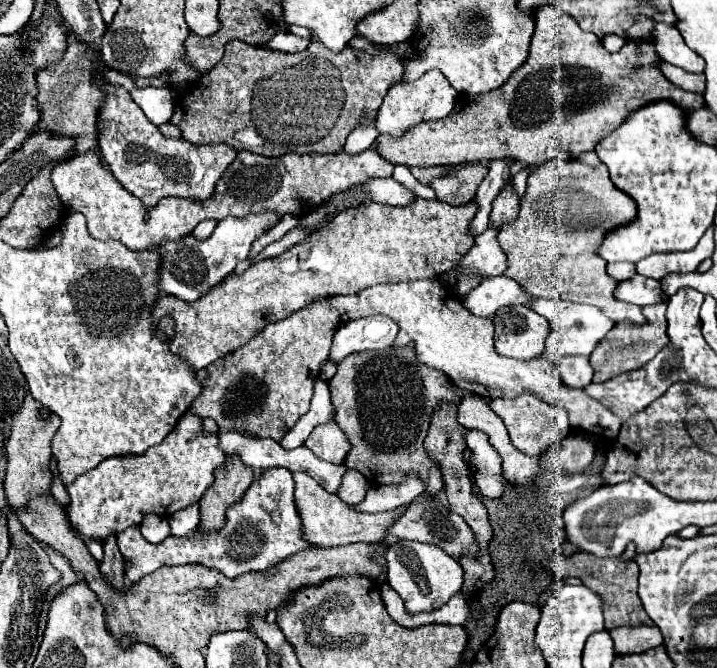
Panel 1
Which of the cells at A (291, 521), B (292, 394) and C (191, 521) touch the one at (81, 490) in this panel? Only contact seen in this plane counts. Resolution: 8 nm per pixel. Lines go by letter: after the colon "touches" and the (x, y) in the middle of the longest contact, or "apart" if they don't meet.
A: touches (128, 528)
B: touches (196, 415)
C: touches (182, 508)

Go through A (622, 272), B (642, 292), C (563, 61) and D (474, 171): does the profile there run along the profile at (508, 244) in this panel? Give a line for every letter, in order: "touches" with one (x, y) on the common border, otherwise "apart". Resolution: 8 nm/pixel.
A: touches (610, 274)
B: touches (622, 300)
C: touches (558, 158)
D: apart

